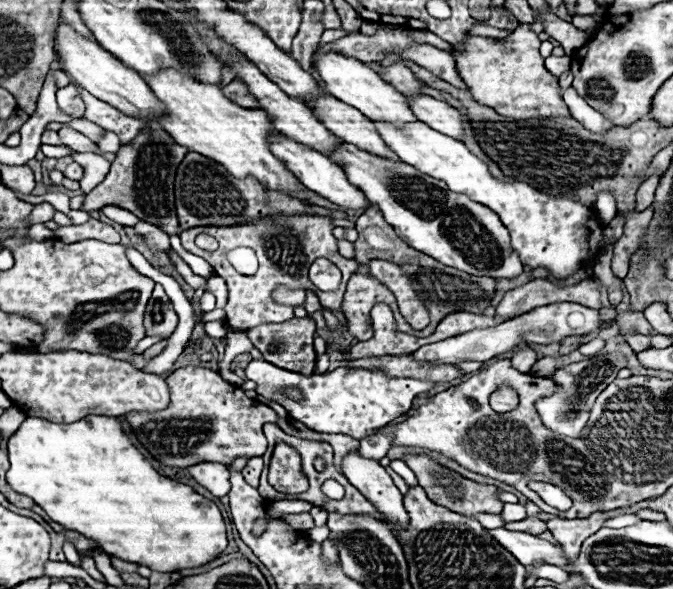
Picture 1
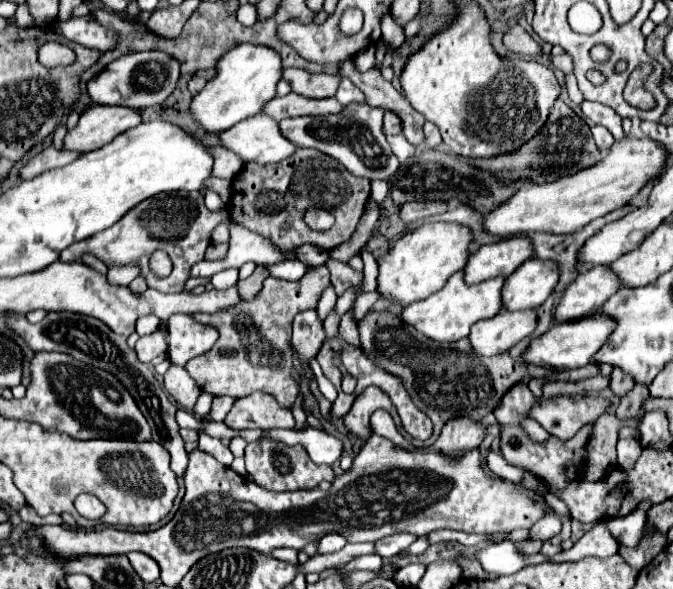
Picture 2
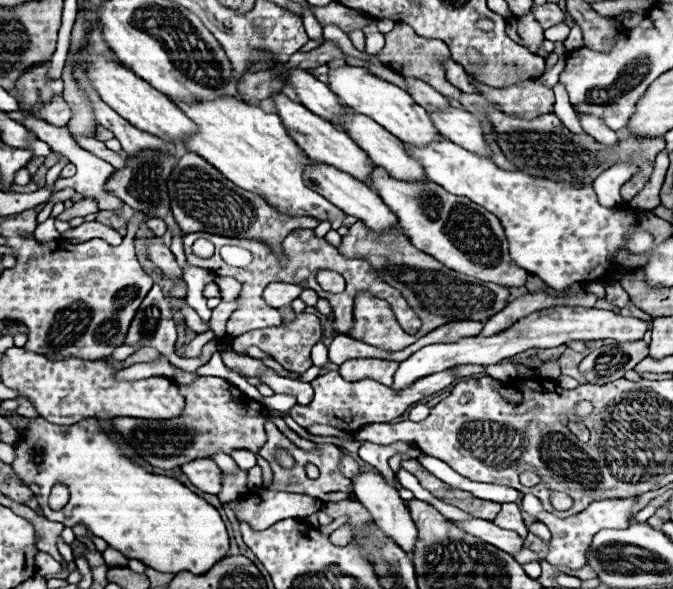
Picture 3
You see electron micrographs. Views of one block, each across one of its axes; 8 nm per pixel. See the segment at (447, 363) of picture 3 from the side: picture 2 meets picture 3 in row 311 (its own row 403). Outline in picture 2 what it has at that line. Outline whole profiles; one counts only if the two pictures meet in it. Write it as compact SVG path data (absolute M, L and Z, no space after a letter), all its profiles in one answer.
M556 396L540 400L530 412L530 418L540 422L560 440L572 438L584 424L604 414L608 402L596 396Z

